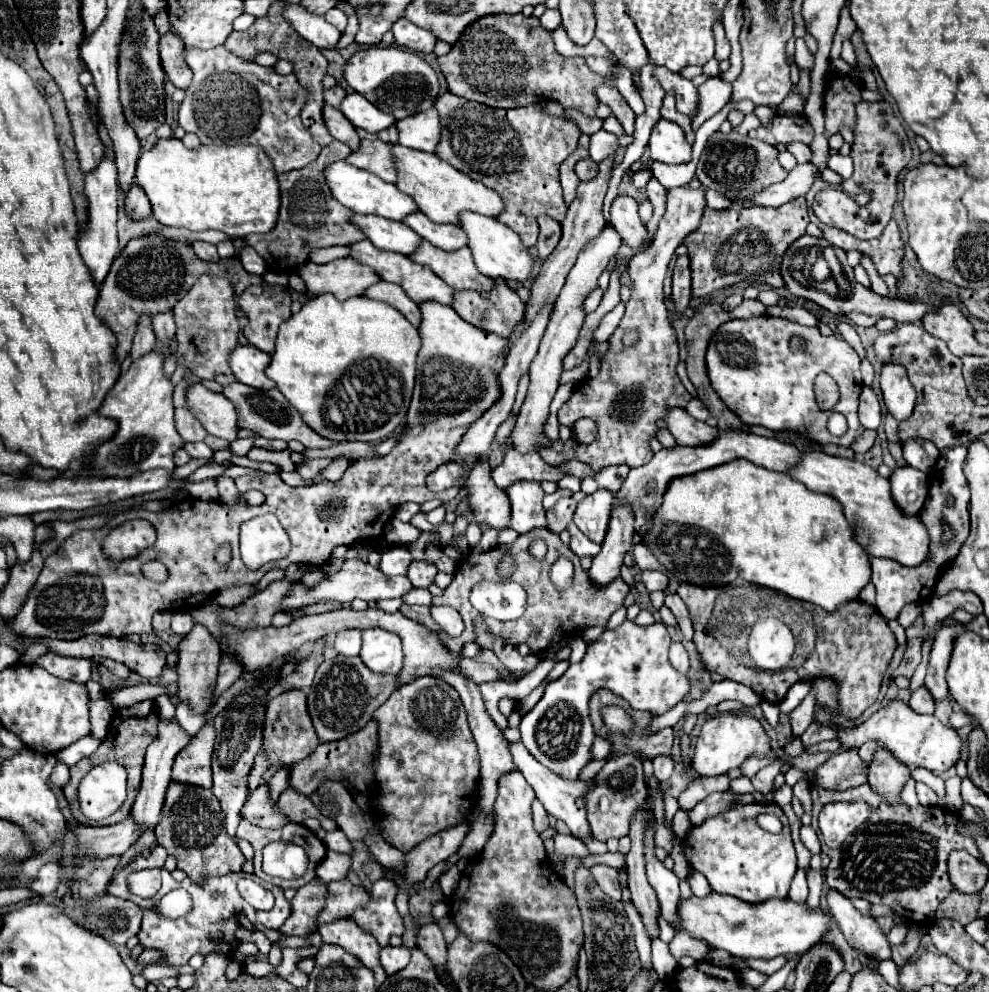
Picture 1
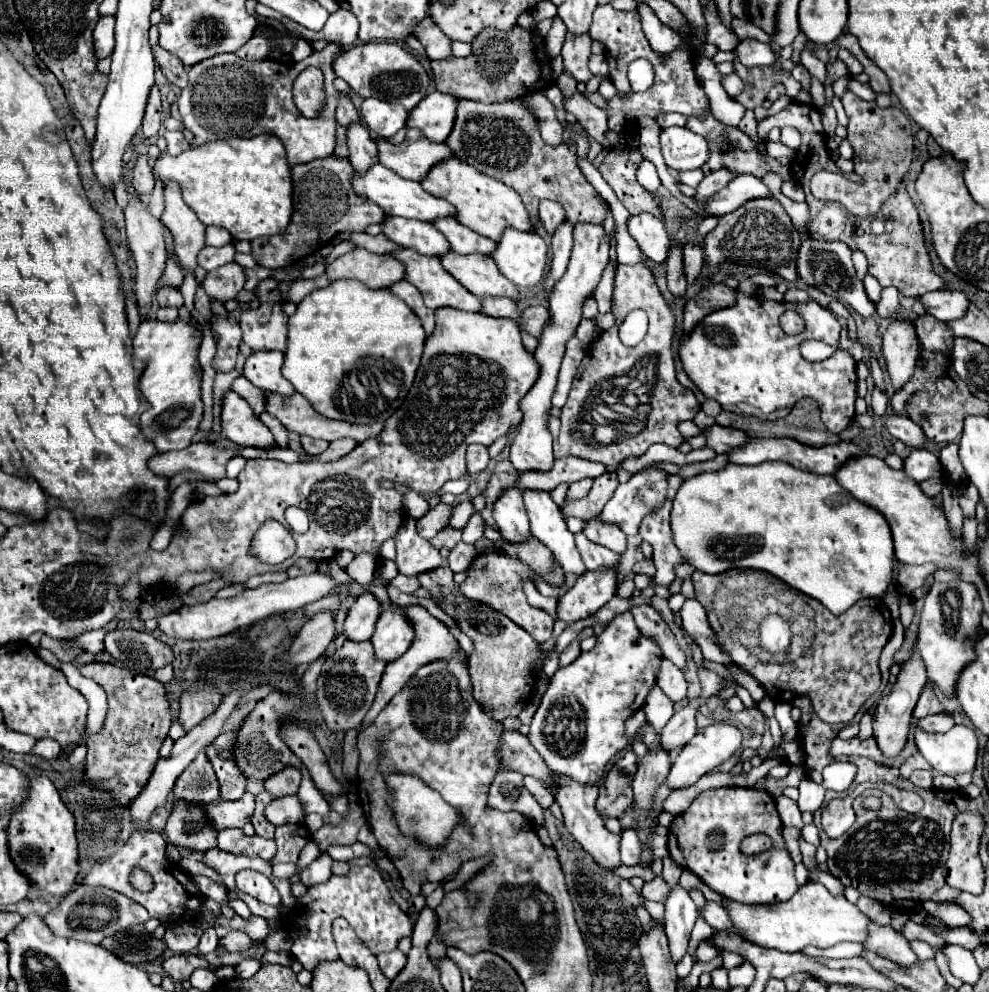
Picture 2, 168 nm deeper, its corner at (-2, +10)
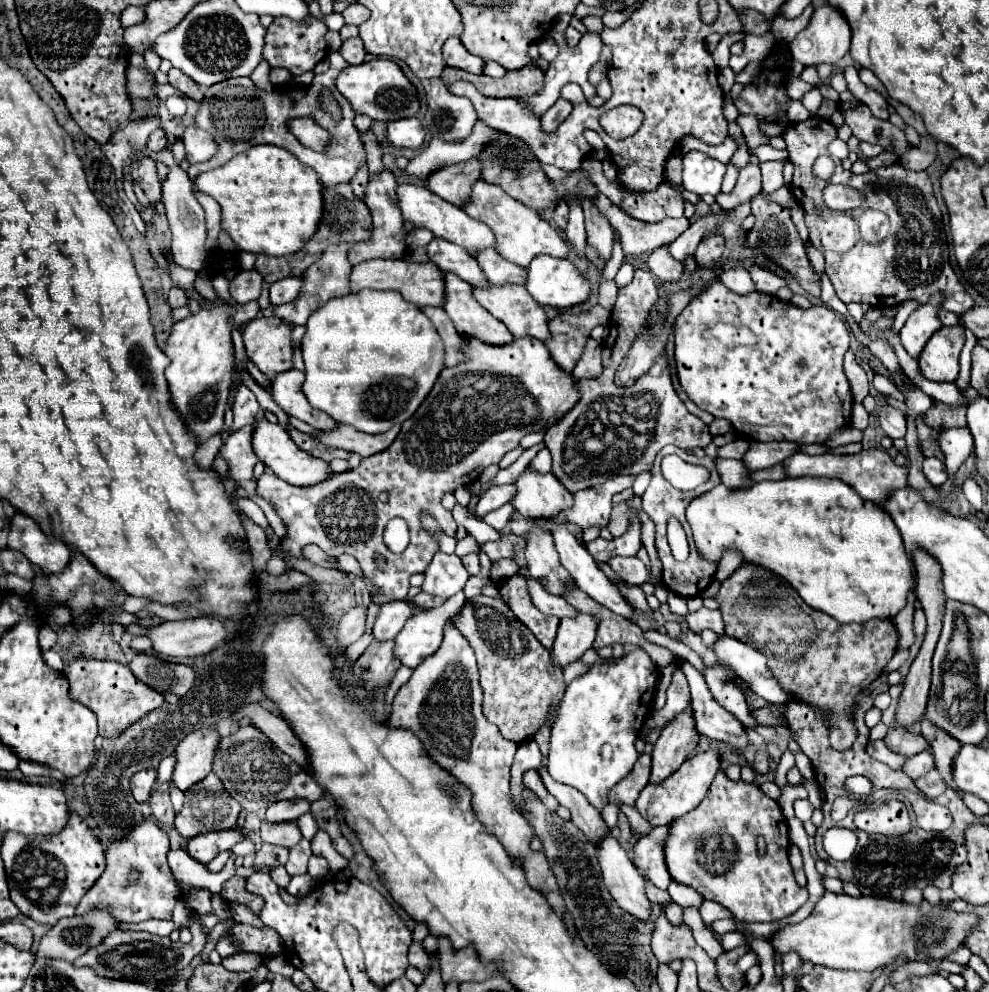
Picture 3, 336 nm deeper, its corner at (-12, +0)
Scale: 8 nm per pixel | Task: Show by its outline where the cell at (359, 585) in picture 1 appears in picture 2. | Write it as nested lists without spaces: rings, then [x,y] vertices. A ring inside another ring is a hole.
[[[312,572],[312,574],[298,576],[298,578],[288,578],[282,584],[262,584],[254,590],[244,590],[244,592],[236,594],[234,598],[226,598],[226,600],[212,598],[210,602],[204,602],[204,604],[180,606],[178,610],[158,618],[158,630],[164,632],[166,636],[178,638],[178,640],[204,640],[204,638],[226,636],[242,626],[254,624],[256,620],[262,620],[262,618],[268,618],[270,614],[304,608],[310,602],[316,602],[324,596],[334,594],[336,588],[340,588],[340,586],[330,576],[326,576],[322,572]]]

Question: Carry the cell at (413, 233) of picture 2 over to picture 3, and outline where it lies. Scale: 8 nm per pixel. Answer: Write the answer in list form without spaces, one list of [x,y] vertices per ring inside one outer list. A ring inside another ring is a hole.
[[[432,238],[428,242],[428,258],[440,270],[452,272],[472,286],[488,286],[486,276],[480,270],[474,256],[468,254],[464,248],[452,244],[452,242],[444,242],[442,238]]]

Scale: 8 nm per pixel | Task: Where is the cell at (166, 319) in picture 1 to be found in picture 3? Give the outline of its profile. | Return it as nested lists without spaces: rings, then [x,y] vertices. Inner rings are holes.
[[[172,286],[172,290],[168,292],[168,304],[172,308],[180,308],[180,306],[188,306],[188,296],[184,294],[184,290]]]

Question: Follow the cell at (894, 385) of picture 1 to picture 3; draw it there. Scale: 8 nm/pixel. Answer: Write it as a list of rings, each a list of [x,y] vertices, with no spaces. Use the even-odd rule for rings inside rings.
[[[934,294],[930,298],[930,302],[926,302],[924,306],[918,306],[906,320],[906,324],[902,326],[900,330],[900,342],[904,346],[904,350],[914,358],[918,360],[928,338],[942,328],[940,320],[936,318],[938,310],[940,310],[940,300],[942,296],[940,294]]]

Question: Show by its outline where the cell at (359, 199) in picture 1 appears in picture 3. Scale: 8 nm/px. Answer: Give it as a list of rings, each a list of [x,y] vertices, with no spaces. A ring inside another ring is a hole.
[[[398,184],[396,196],[398,196],[398,206],[402,212],[402,218],[412,222],[416,228],[426,228],[434,236],[444,238],[448,242],[454,242],[454,244],[462,246],[464,250],[468,250],[470,254],[476,254],[478,250],[482,250],[486,246],[494,246],[494,234],[492,234],[492,230],[488,230],[486,224],[476,222],[462,208],[452,206],[450,202],[444,202],[440,196],[432,194],[426,186],[422,186],[422,184]]]

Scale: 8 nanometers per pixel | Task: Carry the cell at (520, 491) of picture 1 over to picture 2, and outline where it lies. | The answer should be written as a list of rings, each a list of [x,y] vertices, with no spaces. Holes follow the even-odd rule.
[[[526,490],[524,504],[530,516],[530,530],[534,538],[550,548],[560,568],[576,576],[586,574],[586,566],[582,564],[582,558],[578,556],[578,548],[574,544],[574,534],[566,528],[564,516],[554,500],[546,496],[546,492]]]

